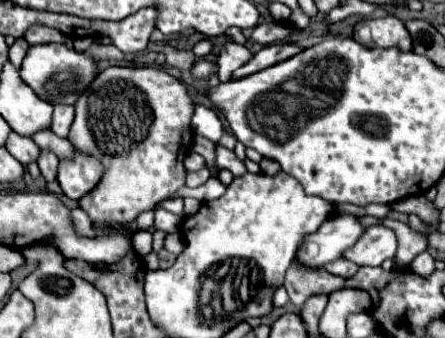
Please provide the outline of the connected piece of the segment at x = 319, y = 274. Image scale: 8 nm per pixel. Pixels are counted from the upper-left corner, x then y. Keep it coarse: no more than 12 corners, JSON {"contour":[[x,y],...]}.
{"contour":[[290,265],[284,287],[302,309],[312,295],[344,289],[326,269]]}

